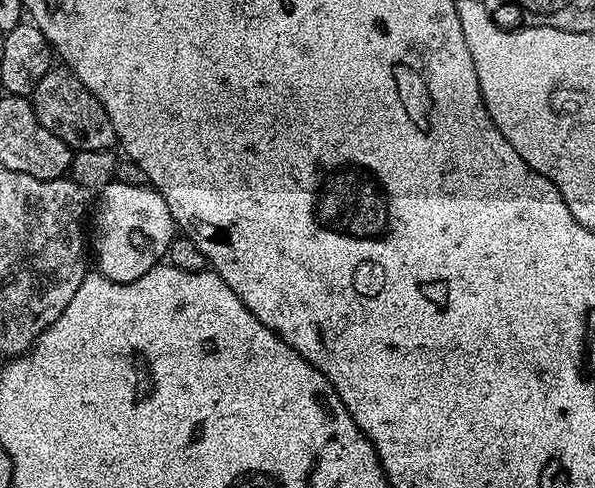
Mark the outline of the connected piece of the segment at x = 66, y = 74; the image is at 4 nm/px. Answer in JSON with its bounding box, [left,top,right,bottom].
[32,65,115,151]

